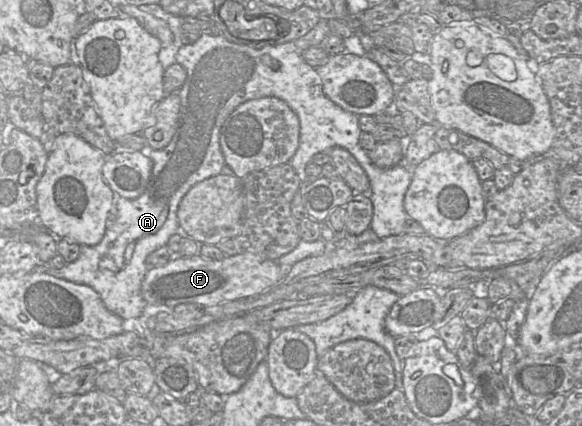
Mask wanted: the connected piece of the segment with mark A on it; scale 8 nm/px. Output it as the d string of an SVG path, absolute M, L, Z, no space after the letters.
M321 19L306 35L298 39L261 48L231 42L223 34L212 35L206 32L196 42L181 45L175 58L186 69L187 78L179 89L181 108L177 128L172 140L165 148L161 150L147 149L147 155L153 161L153 168L145 192L134 199L121 197L117 202L116 219L111 226L106 228L103 239L94 246L80 245L80 254L74 262L67 263L65 267L59 270L42 263L39 263L35 269L46 269L46 272L55 277L90 286L100 295L107 309L123 320L139 318L147 305L142 295L142 283L148 271L147 257L161 247L168 247L170 237L180 231L177 212L186 193L197 183L221 174L222 168L226 164L219 140L223 123L240 104L248 100L265 97L277 97L285 101L299 118L299 145L289 163L300 182L306 180L306 165L316 153L327 152L335 146L346 149L354 156L370 181L368 194L373 205L371 229L379 239L402 234L404 221L407 218L404 209L404 196L411 182L412 169L404 163L391 168L380 168L371 161L359 144L362 132L359 127L359 116L342 109L323 93L320 76L316 69L303 58L303 52L307 48L320 45L328 35L329 21Z

